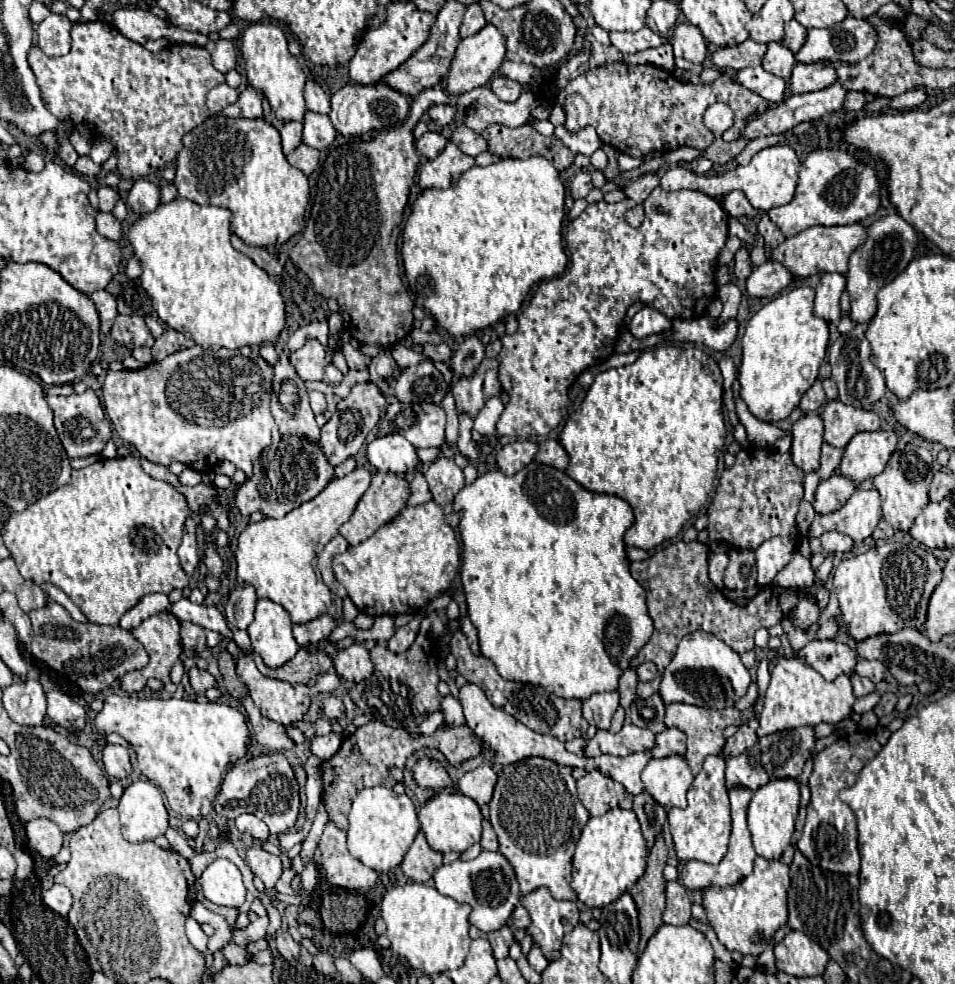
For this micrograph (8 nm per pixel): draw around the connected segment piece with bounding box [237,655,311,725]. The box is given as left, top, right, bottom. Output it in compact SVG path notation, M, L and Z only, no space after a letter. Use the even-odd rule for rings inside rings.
M241 655L237 659L237 675L241 677L241 681L249 687L249 695L255 701L255 705L261 709L261 713L271 719L277 721L281 725L293 725L295 721L301 721L303 715L309 709L309 701L311 701L311 689L307 685L299 685L299 683L287 683L287 681L279 681L279 679L271 679L259 673L259 669L255 667L253 657L249 655Z

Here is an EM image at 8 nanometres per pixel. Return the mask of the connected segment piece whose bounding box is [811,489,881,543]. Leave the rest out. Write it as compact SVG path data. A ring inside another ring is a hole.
M875 489L855 491L851 499L833 513L815 515L811 523L811 535L821 537L825 531L837 531L849 535L855 543L871 537L873 529L881 519L881 499Z

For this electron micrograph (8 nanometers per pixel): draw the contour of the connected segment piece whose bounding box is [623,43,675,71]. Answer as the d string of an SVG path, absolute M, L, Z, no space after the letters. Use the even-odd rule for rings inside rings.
M663 43L659 47L651 47L647 51L635 53L635 55L623 55L623 61L631 61L631 63L649 63L649 65L657 65L665 71L673 71L675 61L673 61L673 49L669 43Z

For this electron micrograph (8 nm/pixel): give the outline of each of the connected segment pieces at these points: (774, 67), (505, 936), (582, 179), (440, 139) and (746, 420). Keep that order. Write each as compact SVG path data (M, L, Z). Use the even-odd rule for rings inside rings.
M771 41L771 43L767 43L767 53L763 57L763 69L773 73L773 75L779 75L779 77L787 79L791 75L793 63L795 63L793 57L795 55L785 45L781 45L777 41Z
M503 925L503 927L497 929L497 931L487 933L485 937L487 937L487 941L489 941L491 947L493 947L495 959L503 959L503 957L509 955L509 945L513 943L513 933L511 933L511 929L509 929L507 925Z
M577 173L575 179L571 181L571 197L573 197L573 201L585 199L591 189L593 189L593 183L591 183L589 173Z
M427 131L421 139L417 139L415 145L417 145L417 151L421 155L425 155L427 159L435 159L441 153L441 149L445 147L445 143L447 143L447 139L441 133Z
M739 397L735 401L737 405L737 417L739 421L745 425L747 429L747 439L751 445L757 445L757 447L765 447L765 449L771 449L773 443L785 435L785 431L781 431L779 427L771 425L771 423L765 423L765 421L759 421L757 417L751 415L751 411L745 407L745 401Z

